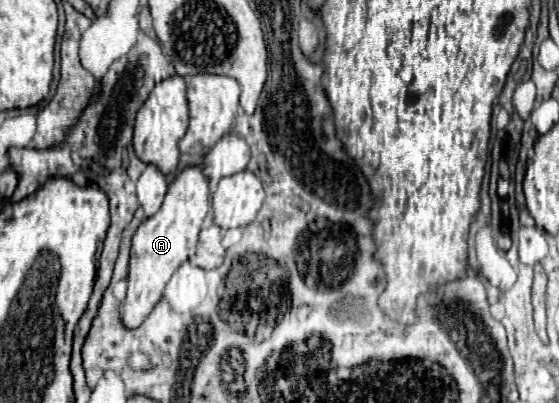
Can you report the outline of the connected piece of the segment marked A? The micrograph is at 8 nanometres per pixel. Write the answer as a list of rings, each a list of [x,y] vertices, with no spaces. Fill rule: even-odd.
[[[190,166],[182,170],[176,180],[170,184],[168,194],[162,202],[162,208],[146,218],[132,238],[130,254],[130,272],[128,272],[128,294],[122,306],[122,324],[126,330],[138,328],[152,308],[160,302],[162,290],[170,276],[178,270],[182,262],[188,260],[198,242],[198,232],[202,220],[210,208],[208,202],[208,180],[202,174],[202,166]]]

